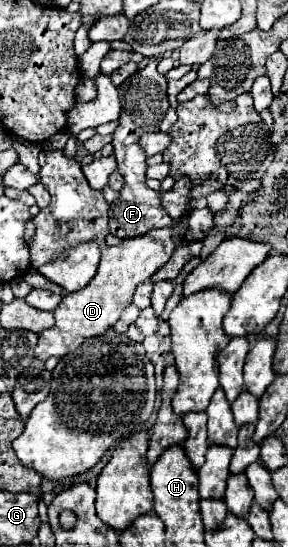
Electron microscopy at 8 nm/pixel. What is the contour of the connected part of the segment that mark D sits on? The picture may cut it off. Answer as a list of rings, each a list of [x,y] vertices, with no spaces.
[[[183,216],[175,226],[173,232],[147,232],[139,238],[121,240],[117,246],[107,246],[101,254],[97,276],[87,284],[87,288],[79,290],[79,294],[67,294],[63,302],[55,308],[55,326],[43,330],[39,334],[39,342],[35,346],[35,358],[47,360],[51,356],[65,356],[77,350],[87,338],[103,334],[111,328],[125,306],[133,302],[135,288],[149,280],[171,256],[175,246],[181,242],[187,228],[187,216]]]

